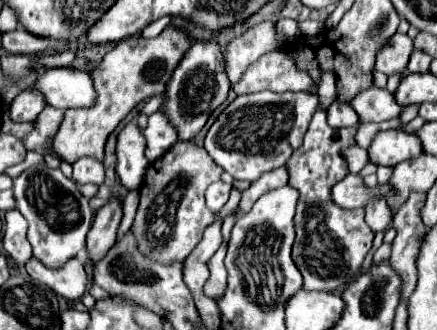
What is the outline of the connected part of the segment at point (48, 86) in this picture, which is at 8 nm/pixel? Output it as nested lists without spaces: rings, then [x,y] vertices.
[[[52,68],[38,74],[36,82],[28,88],[44,96],[48,106],[54,108],[80,108],[90,106],[96,98],[92,90],[92,80],[84,70],[72,68]]]

